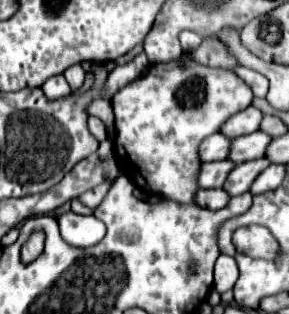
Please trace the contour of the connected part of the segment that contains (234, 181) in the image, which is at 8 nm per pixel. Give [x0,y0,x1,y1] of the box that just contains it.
[224,157,270,197]

